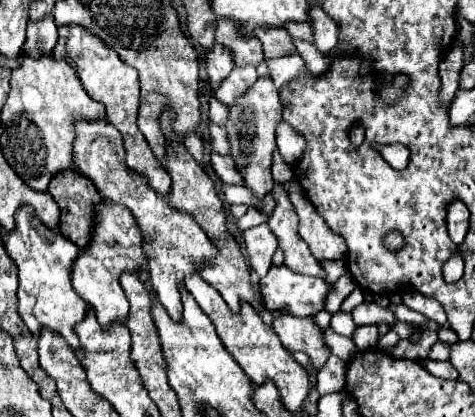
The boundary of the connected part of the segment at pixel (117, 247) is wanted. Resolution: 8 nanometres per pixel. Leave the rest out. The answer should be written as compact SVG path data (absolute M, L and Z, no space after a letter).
M103 202L97 206L97 222L91 234L91 244L87 250L79 252L77 262L73 264L71 282L75 292L87 300L89 306L93 306L95 316L103 330L109 330L113 324L125 324L129 314L129 302L121 288L121 274L139 274L141 268L145 268L149 262L143 246L141 246L141 230L137 226L137 220L125 206L117 206L113 202Z

